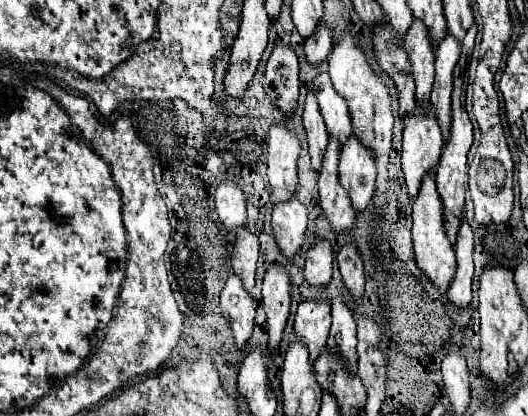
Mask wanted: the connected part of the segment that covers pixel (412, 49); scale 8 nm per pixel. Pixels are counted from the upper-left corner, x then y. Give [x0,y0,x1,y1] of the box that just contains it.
[405,20,435,108]

